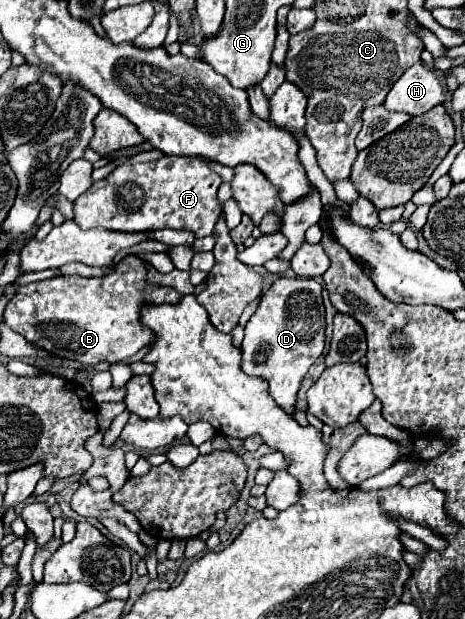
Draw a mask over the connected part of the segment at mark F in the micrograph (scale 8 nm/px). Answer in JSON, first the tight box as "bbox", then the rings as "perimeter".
{"bbox":[74,156,222,238],"perimeter":[[[164,156],[156,162],[144,164],[122,164],[114,172],[110,172],[104,180],[94,182],[78,200],[74,202],[74,222],[84,228],[106,228],[118,232],[144,232],[144,230],[192,230],[196,238],[210,236],[214,224],[220,216],[220,202],[216,200],[216,190],[222,184],[222,178],[214,174],[206,162],[184,158],[184,156]]]}

